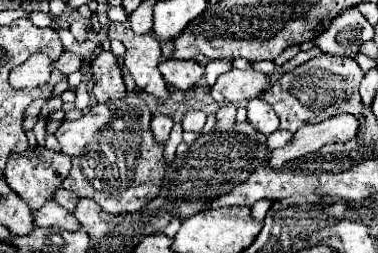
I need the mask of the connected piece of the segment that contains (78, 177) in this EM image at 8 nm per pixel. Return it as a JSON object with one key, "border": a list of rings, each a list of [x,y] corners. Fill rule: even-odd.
{"border":[[[127,96],[113,104],[95,104],[79,120],[65,122],[57,132],[63,152],[73,158],[71,174],[63,188],[91,198],[105,212],[137,212],[157,196],[161,176],[167,172],[163,146],[151,134],[151,112],[143,98]]]}

